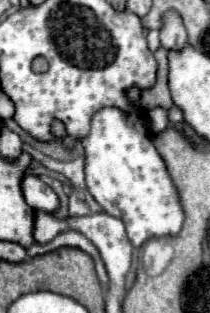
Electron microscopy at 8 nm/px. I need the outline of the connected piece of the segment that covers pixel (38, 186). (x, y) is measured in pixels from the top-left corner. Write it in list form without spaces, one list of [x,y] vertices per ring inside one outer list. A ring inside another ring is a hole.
[[[26,174],[26,178],[22,180],[22,192],[24,192],[24,200],[34,208],[34,210],[42,210],[42,212],[56,212],[60,206],[60,200],[56,196],[56,192],[46,186],[38,176],[34,174]]]

